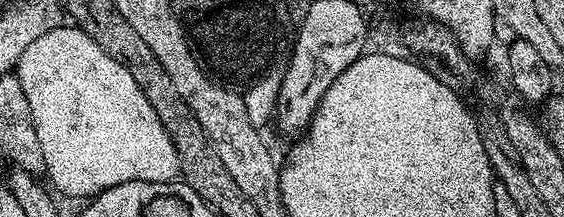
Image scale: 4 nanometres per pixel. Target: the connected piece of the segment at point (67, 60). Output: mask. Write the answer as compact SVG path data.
M53 28L48 34L36 38L36 42L24 50L16 75L20 78L20 86L24 86L28 106L32 106L36 138L40 138L40 150L44 150L45 175L50 175L51 182L64 195L93 198L106 188L120 186L120 182L170 182L179 175L174 144L160 118L156 118L152 102L144 98L144 90L136 86L136 78L128 74L126 67L109 56L81 28Z

